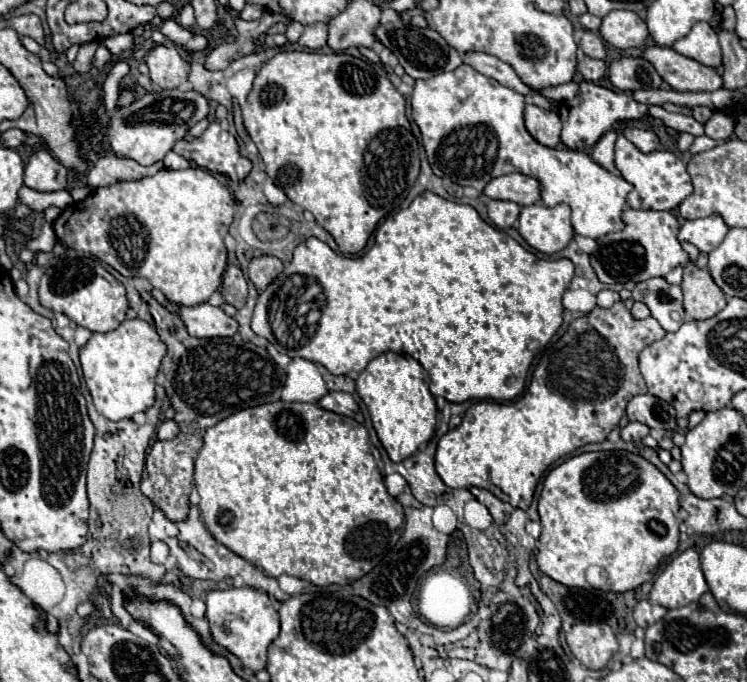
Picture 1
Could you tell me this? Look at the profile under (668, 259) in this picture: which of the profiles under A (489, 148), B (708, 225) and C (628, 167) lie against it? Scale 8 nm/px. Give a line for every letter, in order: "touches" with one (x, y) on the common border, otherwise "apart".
A: touches (619, 229)
B: touches (677, 233)
C: touches (649, 209)

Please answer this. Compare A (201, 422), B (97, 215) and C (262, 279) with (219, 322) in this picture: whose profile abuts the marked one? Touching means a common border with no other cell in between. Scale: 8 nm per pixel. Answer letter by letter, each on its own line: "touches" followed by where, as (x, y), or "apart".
A: touches (201, 337)
B: touches (193, 305)
C: apart

